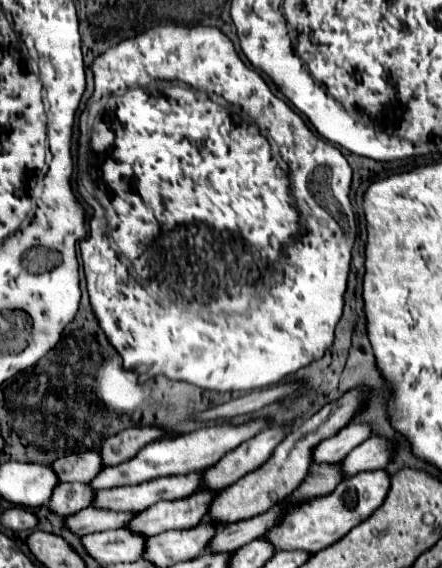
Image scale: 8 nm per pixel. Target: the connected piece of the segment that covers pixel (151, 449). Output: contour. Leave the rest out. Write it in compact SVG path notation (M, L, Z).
M253 420L253 422L241 424L241 426L217 424L217 426L201 428L197 432L183 434L177 438L155 440L155 442L147 444L145 448L141 448L139 454L135 454L131 460L117 464L117 466L103 468L103 472L99 472L99 476L95 476L95 480L91 480L89 488L103 490L103 488L115 488L115 486L135 486L141 482L155 480L155 478L163 478L163 476L185 476L189 472L207 470L211 464L217 464L223 454L227 454L231 448L239 446L241 442L253 438L263 428L265 428L265 420Z

